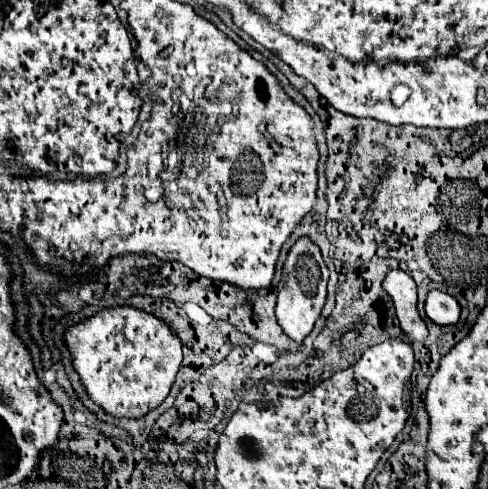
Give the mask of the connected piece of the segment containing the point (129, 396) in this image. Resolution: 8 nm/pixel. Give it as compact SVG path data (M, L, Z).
M114 306L68 326L64 344L88 398L112 418L142 418L170 394L182 364L182 342L168 322L134 306Z

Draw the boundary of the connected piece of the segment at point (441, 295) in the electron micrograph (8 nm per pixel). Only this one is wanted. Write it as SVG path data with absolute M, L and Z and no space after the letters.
M430 290L424 304L426 316L438 324L438 326L450 326L456 324L460 318L460 304L446 292Z

